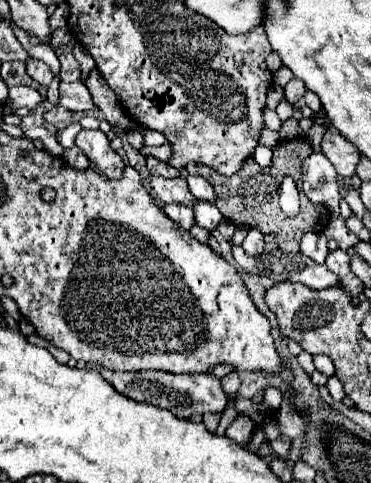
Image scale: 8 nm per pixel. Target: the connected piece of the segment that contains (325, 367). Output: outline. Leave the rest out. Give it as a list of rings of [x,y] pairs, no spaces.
[[[324,354],[314,356],[314,366],[316,366],[316,370],[320,370],[320,372],[326,374],[326,376],[332,376],[332,374],[334,374],[334,364],[332,364],[332,360],[328,360],[328,356],[324,356]]]

